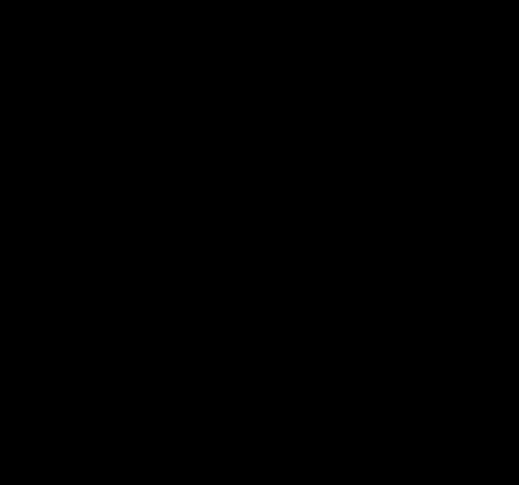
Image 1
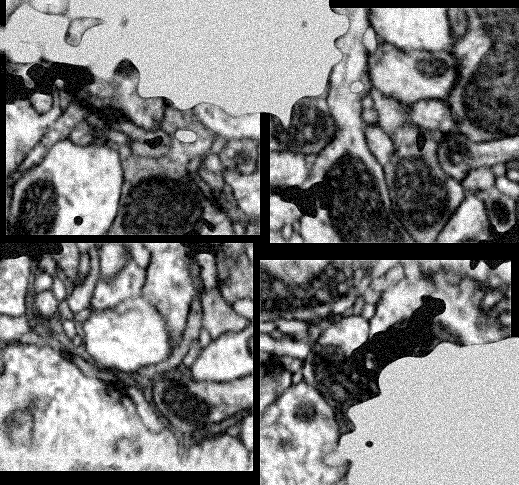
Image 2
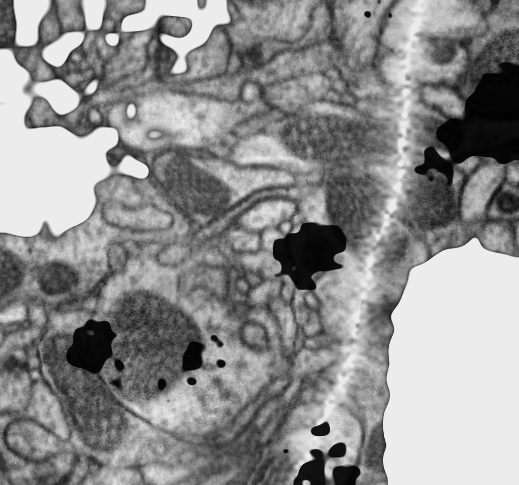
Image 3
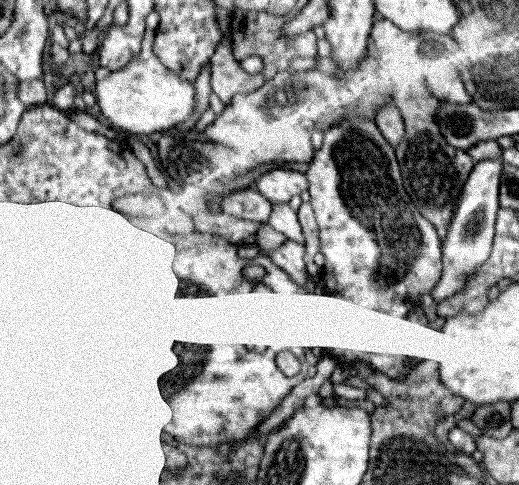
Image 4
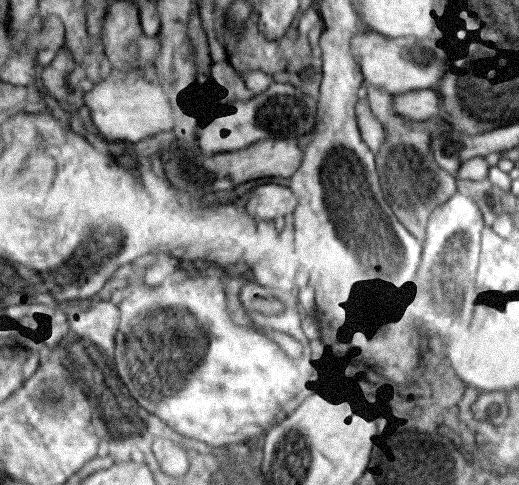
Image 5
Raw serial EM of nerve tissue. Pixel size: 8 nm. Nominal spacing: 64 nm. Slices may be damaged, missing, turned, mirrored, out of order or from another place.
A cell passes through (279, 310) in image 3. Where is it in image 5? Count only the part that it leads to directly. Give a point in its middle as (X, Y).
(278, 270)

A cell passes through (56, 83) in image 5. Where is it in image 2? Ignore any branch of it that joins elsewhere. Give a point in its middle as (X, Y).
(46, 301)

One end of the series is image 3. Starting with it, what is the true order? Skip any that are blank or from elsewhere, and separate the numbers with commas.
3, 4, 2, 5

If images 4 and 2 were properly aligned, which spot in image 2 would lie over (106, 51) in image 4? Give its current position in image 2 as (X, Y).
(95, 291)

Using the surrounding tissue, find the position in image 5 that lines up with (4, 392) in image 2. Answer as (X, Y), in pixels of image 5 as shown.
(13, 162)

